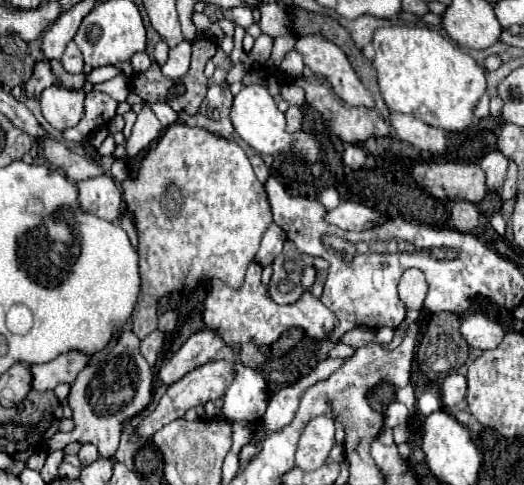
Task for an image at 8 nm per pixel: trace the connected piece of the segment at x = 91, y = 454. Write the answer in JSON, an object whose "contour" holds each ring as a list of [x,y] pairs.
{"contour":[[[83,445],[81,447],[81,451],[79,451],[79,461],[81,461],[81,465],[89,465],[89,463],[93,463],[93,461],[97,461],[99,459],[99,453],[97,453],[97,449],[93,447],[93,445]]]}

